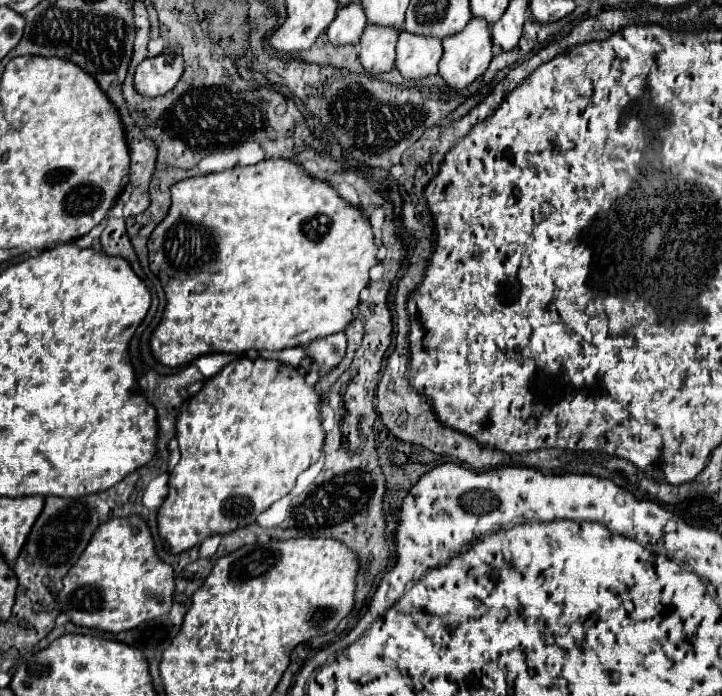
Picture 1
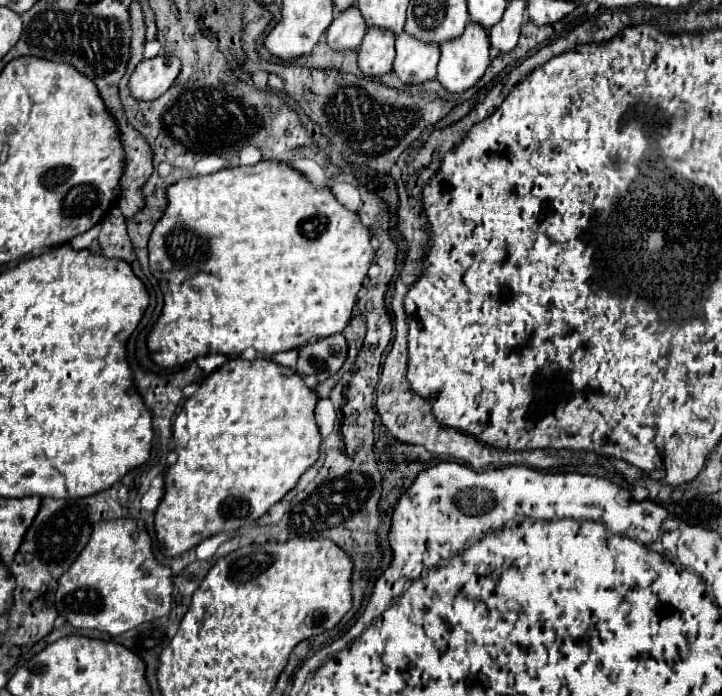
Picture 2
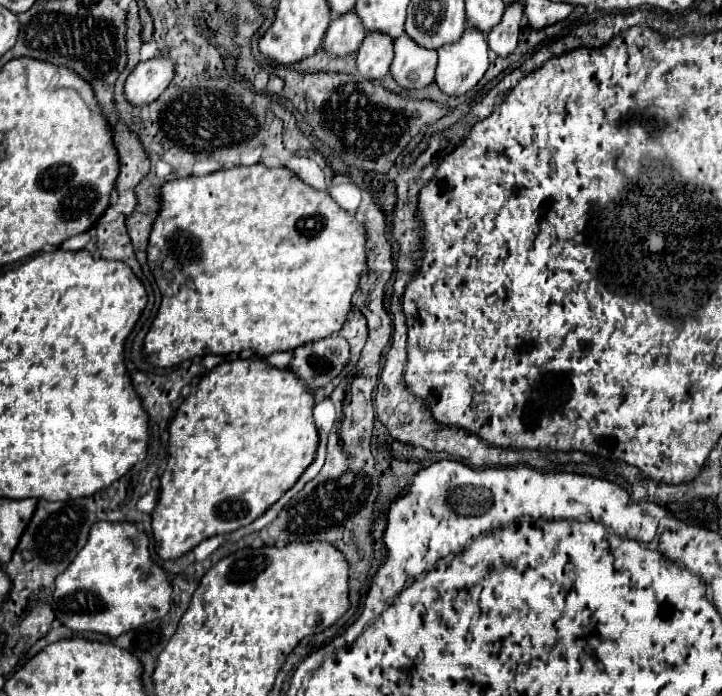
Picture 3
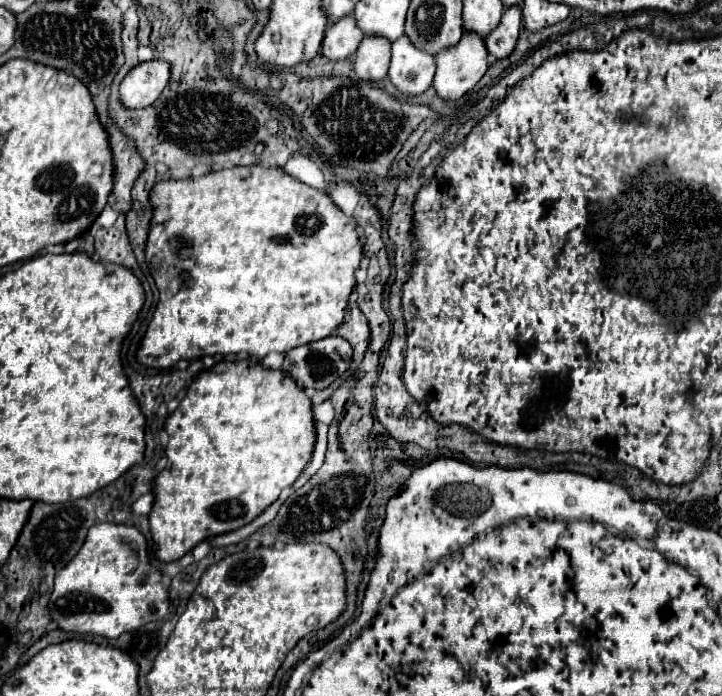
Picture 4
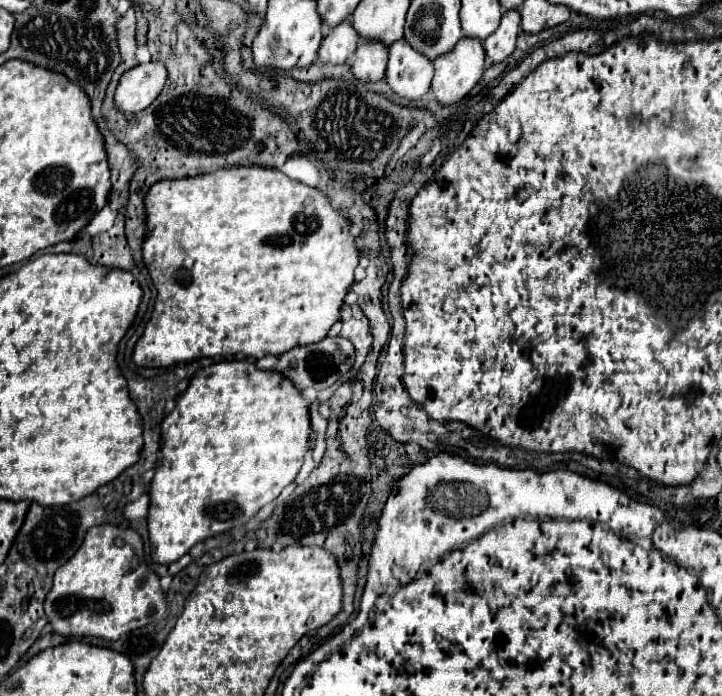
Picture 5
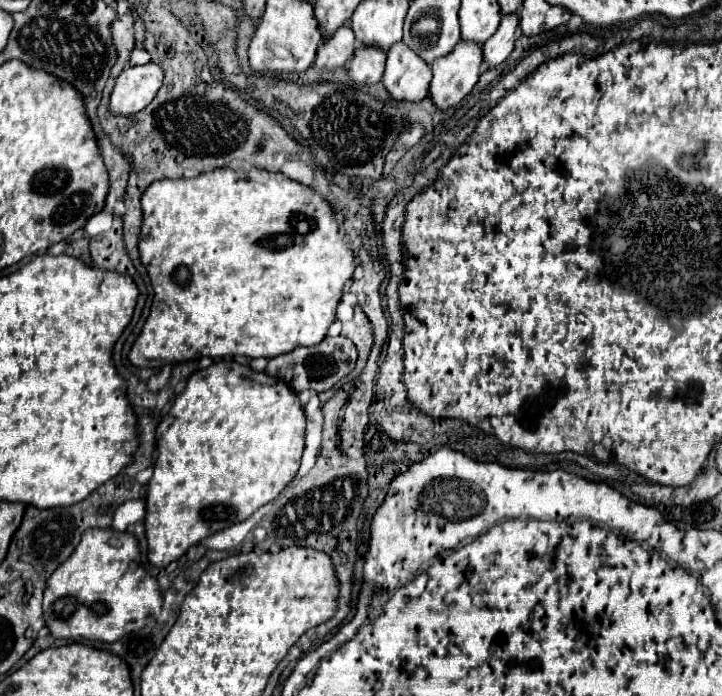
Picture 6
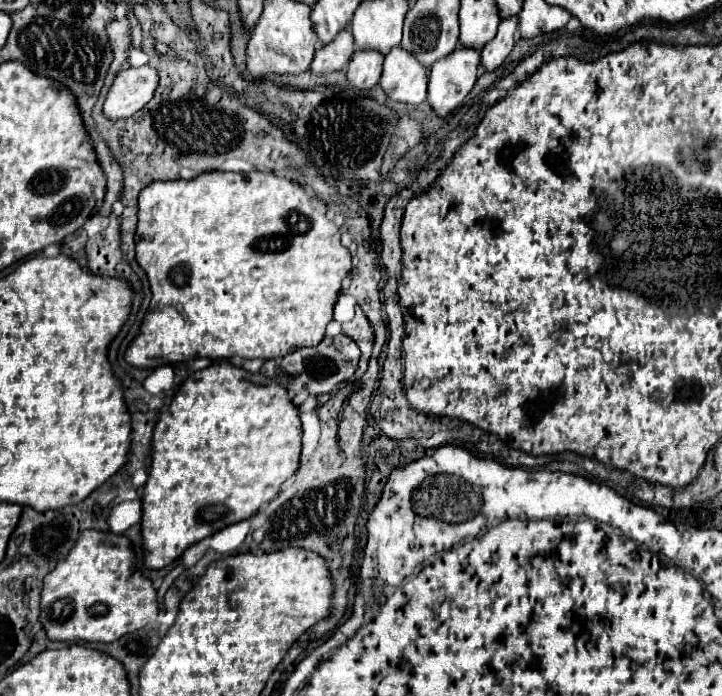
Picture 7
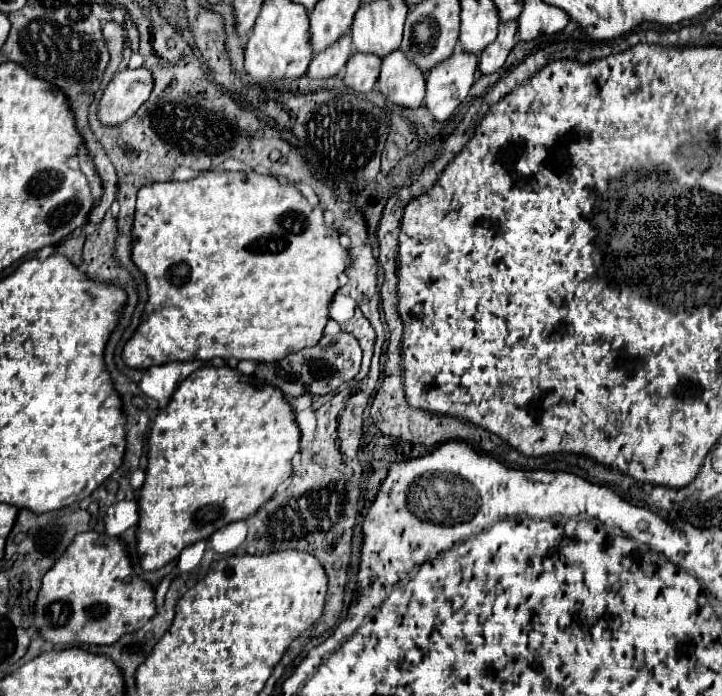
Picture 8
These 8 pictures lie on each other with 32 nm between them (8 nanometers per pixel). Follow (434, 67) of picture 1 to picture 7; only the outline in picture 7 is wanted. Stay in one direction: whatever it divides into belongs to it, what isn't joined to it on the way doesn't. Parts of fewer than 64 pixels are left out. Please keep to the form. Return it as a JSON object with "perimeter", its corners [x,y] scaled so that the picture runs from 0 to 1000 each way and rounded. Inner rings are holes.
{"perimeter":[[[551,66],[535,78],[526,124],[537,144],[579,152],[590,144],[590,121],[593,98],[587,98],[568,75]]]}

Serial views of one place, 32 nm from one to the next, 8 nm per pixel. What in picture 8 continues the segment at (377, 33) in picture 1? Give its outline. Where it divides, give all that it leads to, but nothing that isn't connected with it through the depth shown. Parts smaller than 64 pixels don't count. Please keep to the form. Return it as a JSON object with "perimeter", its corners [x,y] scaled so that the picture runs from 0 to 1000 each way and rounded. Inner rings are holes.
{"perimeter":[[[488,78],[479,92],[476,121],[493,132],[512,132],[524,115],[529,86],[515,78]]]}

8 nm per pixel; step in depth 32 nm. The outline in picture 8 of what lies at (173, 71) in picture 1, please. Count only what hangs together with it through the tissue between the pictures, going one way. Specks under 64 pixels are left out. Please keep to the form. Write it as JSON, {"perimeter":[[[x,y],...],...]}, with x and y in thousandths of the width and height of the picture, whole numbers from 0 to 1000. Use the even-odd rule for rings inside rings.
{"perimeter":[[[175,98],[169,103],[161,103],[136,147],[136,175],[141,181],[161,181],[175,175],[186,167],[194,149],[205,144],[208,132],[211,106],[202,98]]]}

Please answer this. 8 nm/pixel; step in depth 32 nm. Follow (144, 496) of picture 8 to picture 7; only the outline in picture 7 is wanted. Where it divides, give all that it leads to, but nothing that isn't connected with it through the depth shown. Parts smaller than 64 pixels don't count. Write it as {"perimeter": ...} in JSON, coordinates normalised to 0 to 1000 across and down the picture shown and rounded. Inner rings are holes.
{"perimeter":[[[313,517],[291,523],[283,532],[266,534],[247,557],[233,589],[222,595],[211,624],[208,681],[197,704],[199,816],[227,816],[247,805],[260,784],[294,770],[310,756],[346,744],[410,678],[418,641],[413,589],[391,555],[371,543],[366,543],[366,552],[357,552],[349,543],[349,537]]]}

